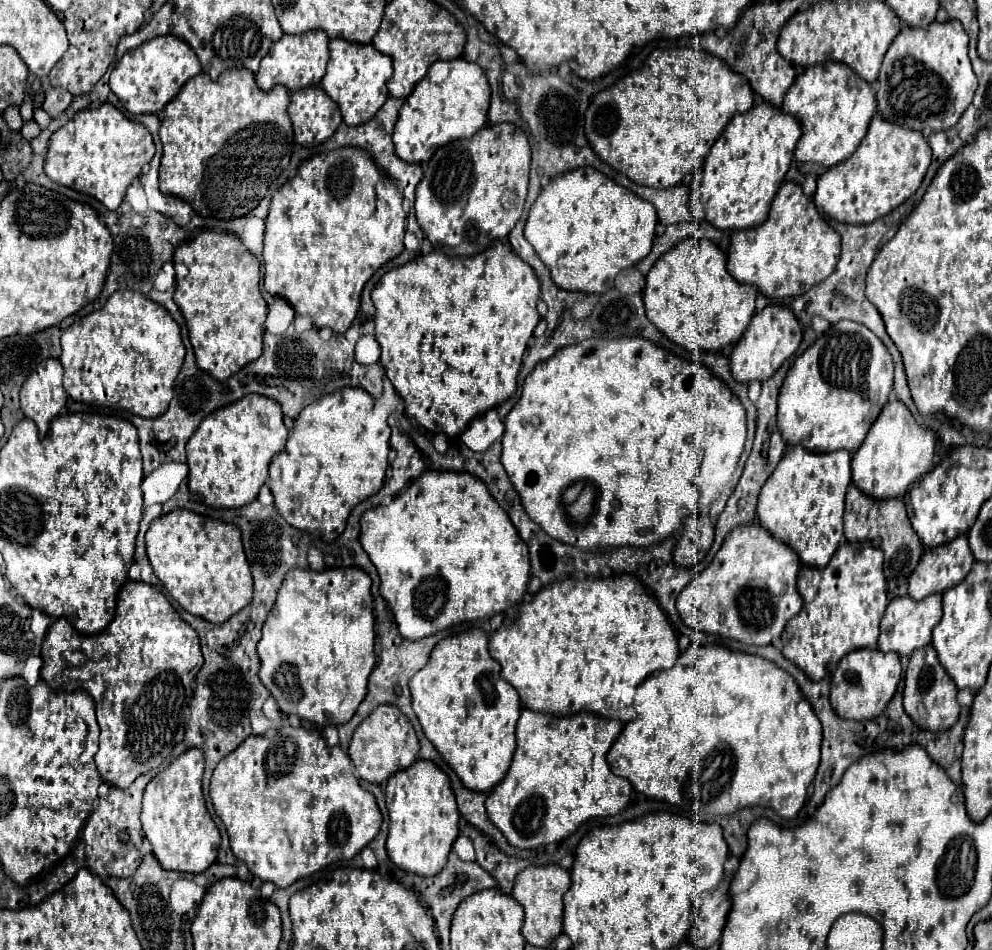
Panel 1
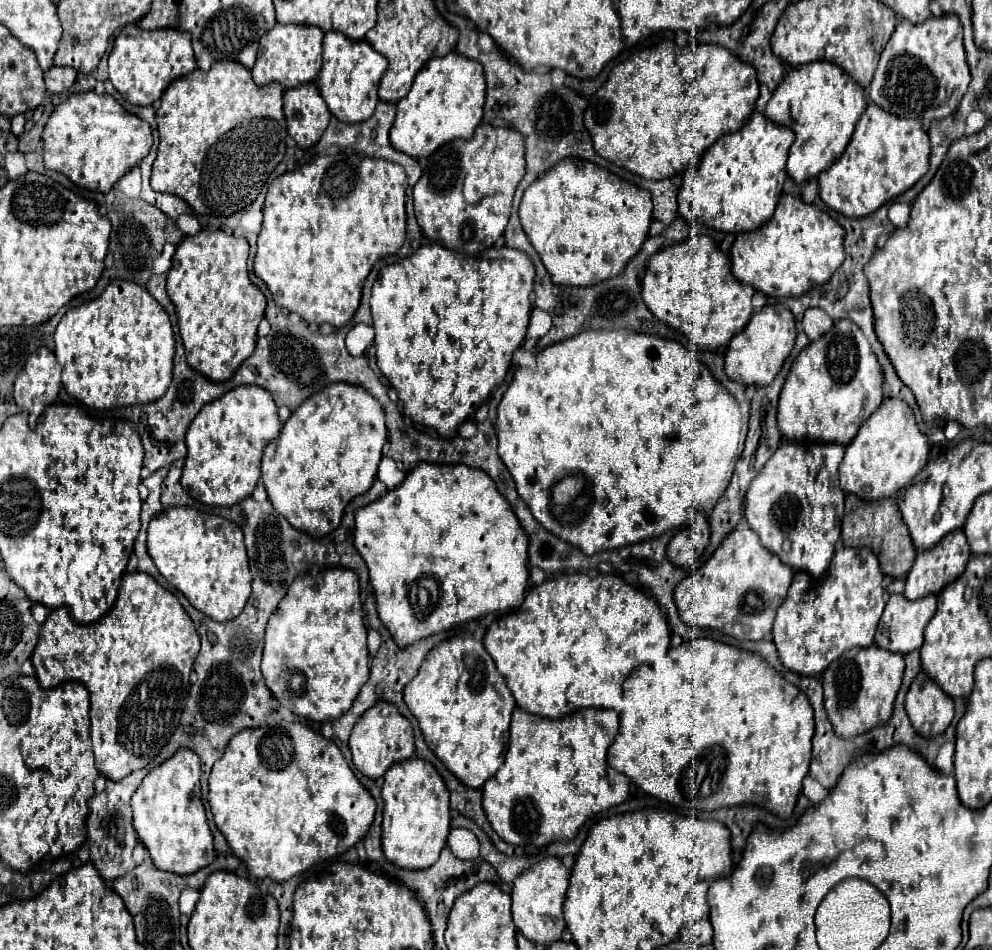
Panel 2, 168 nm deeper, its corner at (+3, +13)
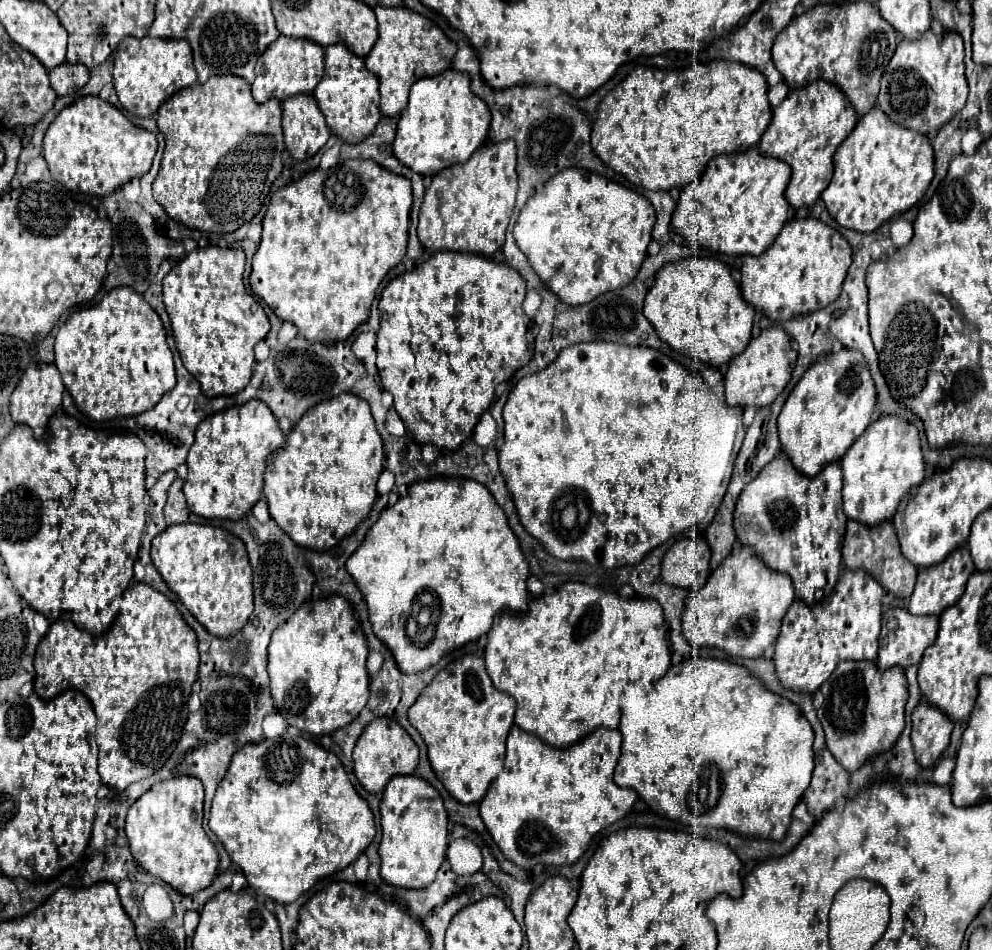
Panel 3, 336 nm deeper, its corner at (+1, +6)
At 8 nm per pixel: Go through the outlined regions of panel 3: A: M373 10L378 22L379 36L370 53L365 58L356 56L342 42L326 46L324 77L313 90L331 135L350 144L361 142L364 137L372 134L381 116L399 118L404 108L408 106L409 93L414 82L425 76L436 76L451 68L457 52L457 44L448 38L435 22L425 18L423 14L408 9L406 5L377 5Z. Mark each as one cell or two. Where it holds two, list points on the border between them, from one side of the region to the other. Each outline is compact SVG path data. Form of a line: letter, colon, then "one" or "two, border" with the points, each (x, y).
A: two, border (365, 58), (365, 65), (379, 79), (378, 92), (380, 99), (378, 109), (382, 115)

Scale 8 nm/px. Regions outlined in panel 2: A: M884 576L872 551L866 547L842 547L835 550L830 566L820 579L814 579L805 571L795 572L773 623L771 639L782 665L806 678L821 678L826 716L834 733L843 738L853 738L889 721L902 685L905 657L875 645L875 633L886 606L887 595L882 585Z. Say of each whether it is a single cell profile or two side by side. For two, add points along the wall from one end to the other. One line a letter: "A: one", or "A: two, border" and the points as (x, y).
A: two, border (874, 644), (866, 648), (853, 646), (845, 650), (820, 676)

